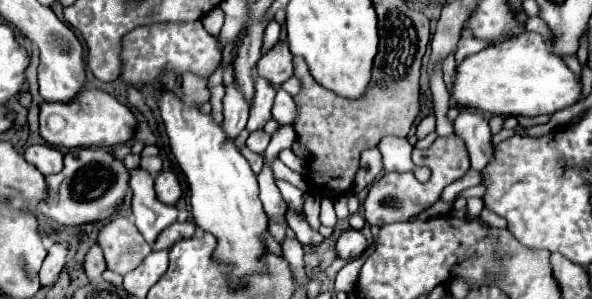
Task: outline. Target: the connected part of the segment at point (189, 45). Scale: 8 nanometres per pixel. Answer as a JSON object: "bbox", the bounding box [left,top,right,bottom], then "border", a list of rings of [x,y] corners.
{"bbox":[122,21,222,85],"border":[[[202,21],[156,23],[156,25],[134,29],[132,33],[128,33],[128,37],[124,37],[122,79],[132,85],[150,83],[150,81],[178,83],[180,75],[186,71],[192,71],[200,77],[210,77],[210,73],[214,73],[220,61],[222,61],[222,53],[218,49],[218,41],[216,37],[206,33]]]}

